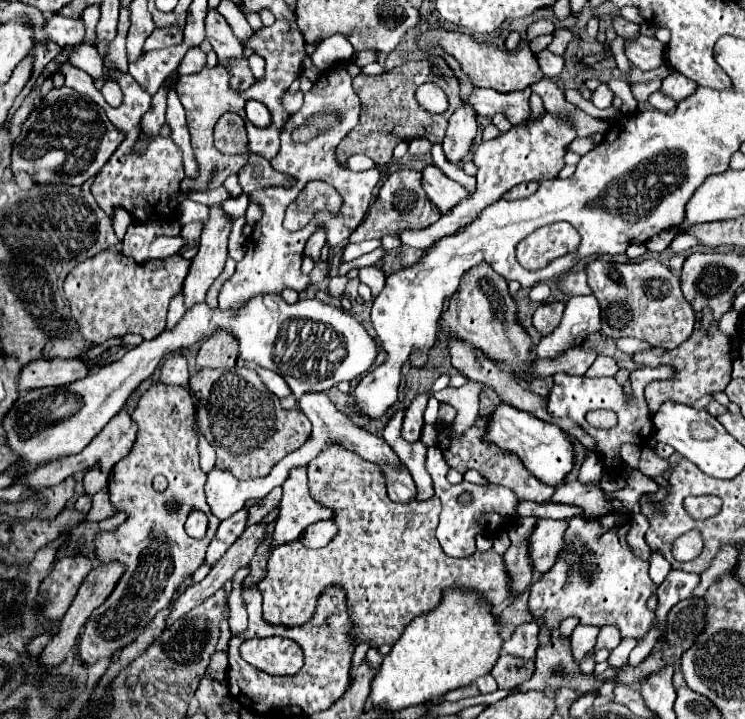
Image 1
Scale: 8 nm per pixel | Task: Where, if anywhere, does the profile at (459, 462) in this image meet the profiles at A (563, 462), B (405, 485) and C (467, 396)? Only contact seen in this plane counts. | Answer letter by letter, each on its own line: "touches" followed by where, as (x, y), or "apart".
A: touches (514, 455)
B: apart
C: touches (461, 433)

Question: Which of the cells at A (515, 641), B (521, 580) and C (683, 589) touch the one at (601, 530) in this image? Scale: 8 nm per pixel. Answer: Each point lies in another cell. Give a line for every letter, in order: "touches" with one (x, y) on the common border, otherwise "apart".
A: touches (536, 624)
B: touches (530, 584)
C: touches (656, 620)

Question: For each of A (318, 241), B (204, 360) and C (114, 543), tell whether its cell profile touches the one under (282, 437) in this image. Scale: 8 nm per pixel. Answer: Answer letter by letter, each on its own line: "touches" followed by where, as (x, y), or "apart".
A: apart
B: touches (223, 367)
C: touches (196, 420)

